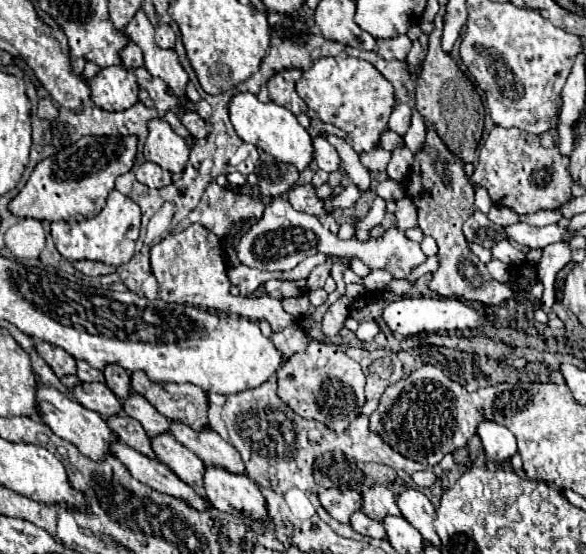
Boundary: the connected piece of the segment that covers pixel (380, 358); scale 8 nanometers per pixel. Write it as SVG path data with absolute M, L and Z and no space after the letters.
M345 347L345 353L349 353L349 357L361 365L367 377L367 385L365 385L367 399L381 399L381 395L389 385L405 377L403 363L389 349L367 351L361 347Z

